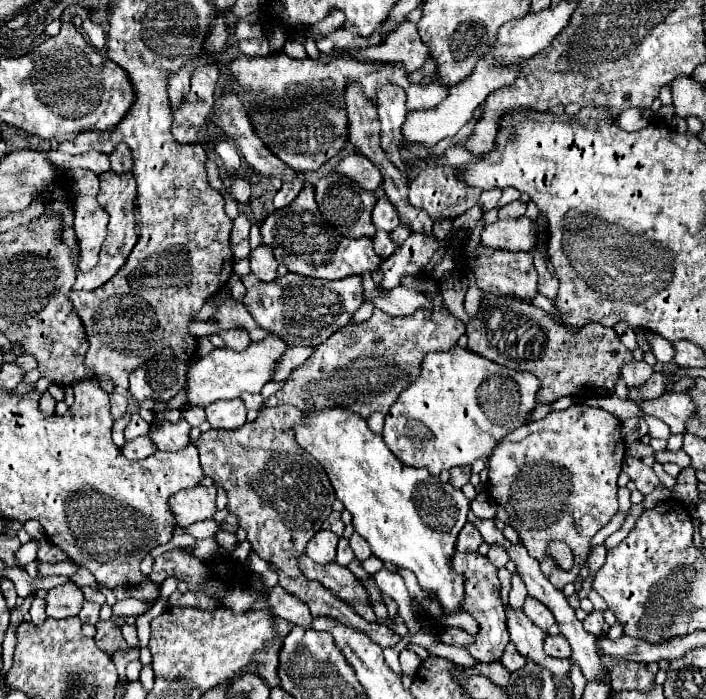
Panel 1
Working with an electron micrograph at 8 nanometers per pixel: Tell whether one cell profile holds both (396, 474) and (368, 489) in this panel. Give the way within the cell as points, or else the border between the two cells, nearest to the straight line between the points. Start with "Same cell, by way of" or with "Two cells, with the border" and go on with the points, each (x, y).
Same cell, by way of (377, 488)

